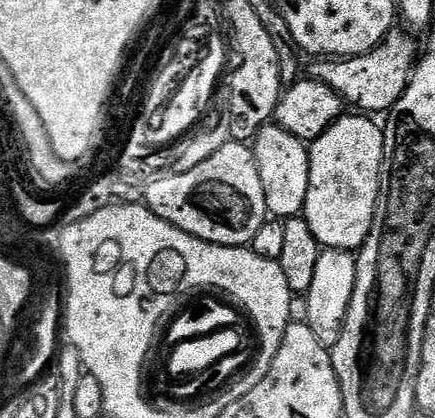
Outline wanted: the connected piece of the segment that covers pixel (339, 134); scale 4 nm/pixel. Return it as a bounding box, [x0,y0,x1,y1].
[304,113,384,252]

